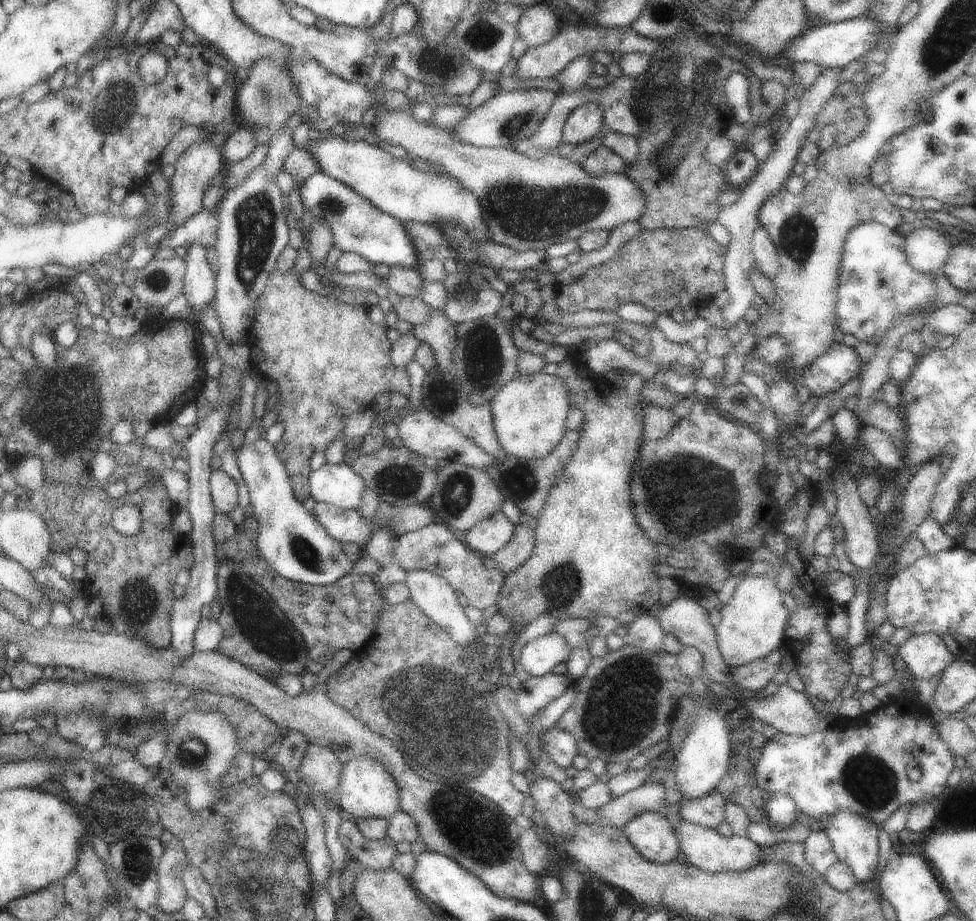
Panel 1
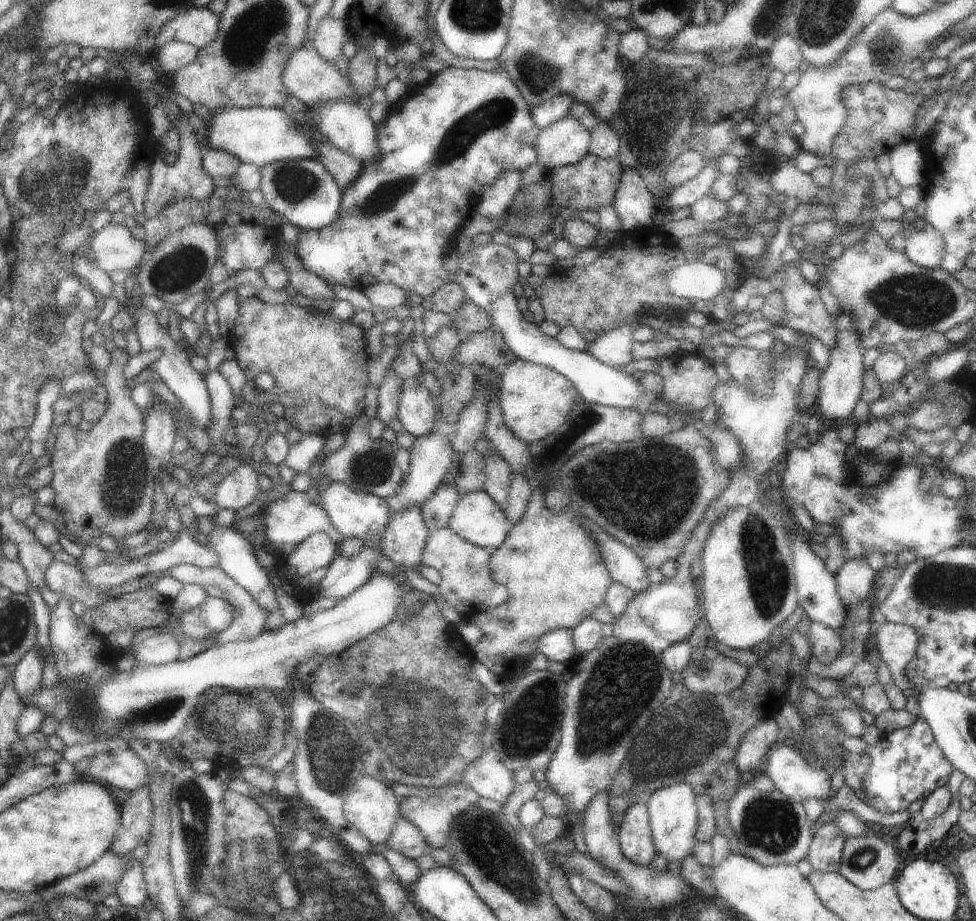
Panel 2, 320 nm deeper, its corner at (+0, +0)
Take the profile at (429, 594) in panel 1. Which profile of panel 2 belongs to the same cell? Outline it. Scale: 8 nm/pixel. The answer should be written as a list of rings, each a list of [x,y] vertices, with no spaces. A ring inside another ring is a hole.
[[[420,508],[394,511],[387,532],[379,542],[379,550],[401,568],[412,568],[422,564],[421,558],[429,533]]]

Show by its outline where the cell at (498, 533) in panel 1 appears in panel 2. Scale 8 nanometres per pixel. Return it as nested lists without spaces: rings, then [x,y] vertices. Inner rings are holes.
[[[486,491],[464,493],[447,527],[464,540],[489,550],[506,541],[513,522]]]

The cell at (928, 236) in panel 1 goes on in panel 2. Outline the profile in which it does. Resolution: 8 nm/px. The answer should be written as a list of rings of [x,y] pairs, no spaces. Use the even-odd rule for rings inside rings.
[[[926,223],[922,230],[917,230],[906,239],[905,253],[908,259],[920,267],[937,269],[945,253],[945,242],[941,232]]]

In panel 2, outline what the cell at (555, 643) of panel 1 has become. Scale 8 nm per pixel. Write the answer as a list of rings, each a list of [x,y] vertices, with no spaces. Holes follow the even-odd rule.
[[[556,629],[543,634],[538,640],[536,654],[544,654],[550,661],[569,665],[576,657],[571,629]]]

